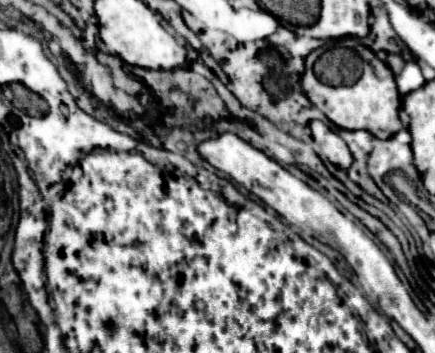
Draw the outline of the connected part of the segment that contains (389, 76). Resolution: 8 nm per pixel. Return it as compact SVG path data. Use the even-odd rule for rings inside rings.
M362 47L362 75L354 85L334 87L334 85L320 83L316 75L312 73L312 59L310 59L310 67L306 67L302 75L300 85L308 101L316 109L320 109L340 129L364 129L364 131L370 131L378 139L388 139L402 129L402 121L398 117L400 93L396 89L394 73L368 47Z

